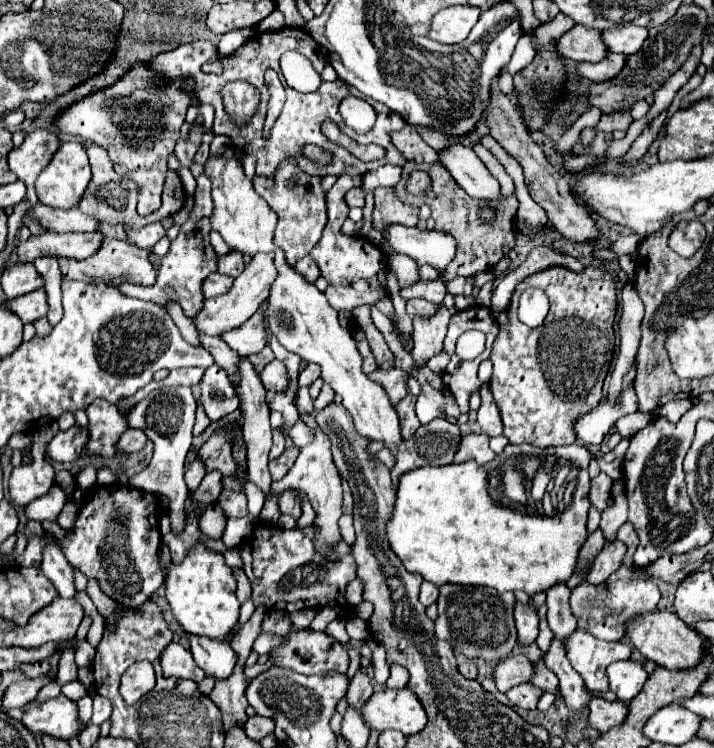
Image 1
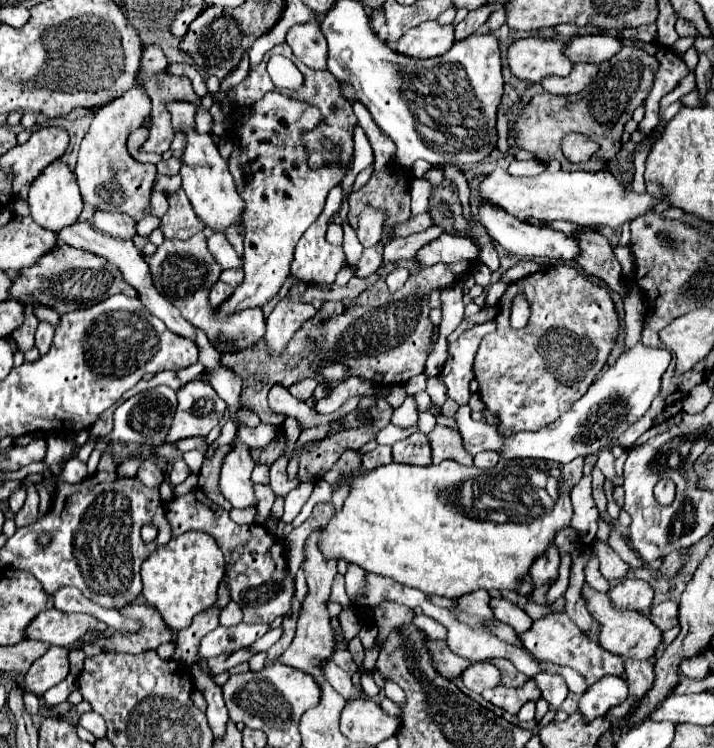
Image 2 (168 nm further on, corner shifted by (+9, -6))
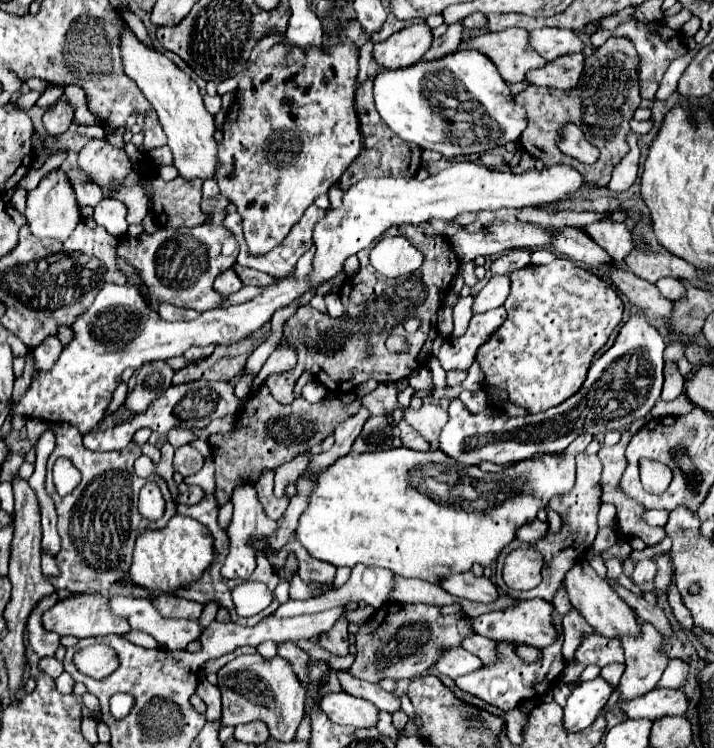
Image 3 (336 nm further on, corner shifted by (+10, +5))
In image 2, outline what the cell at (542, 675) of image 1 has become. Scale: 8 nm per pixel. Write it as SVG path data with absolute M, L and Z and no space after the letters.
M489 659L489 663L493 663L499 671L501 671L501 683L503 687L521 687L527 677L521 671L515 671L515 667L511 667L511 663L503 661L503 659Z

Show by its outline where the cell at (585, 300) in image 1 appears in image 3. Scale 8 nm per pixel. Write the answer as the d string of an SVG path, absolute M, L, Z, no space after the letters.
M556 258L546 266L532 264L520 268L510 274L510 280L512 290L504 304L508 318L478 348L476 362L486 374L486 382L498 390L504 390L512 404L526 408L530 414L544 412L580 390L594 354L608 342L612 330L620 324L624 306L620 296L604 278L574 264L568 258Z

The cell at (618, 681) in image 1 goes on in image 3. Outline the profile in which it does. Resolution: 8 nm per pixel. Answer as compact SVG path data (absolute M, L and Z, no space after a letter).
M602 676L590 680L590 682L580 682L564 708L564 726L570 732L580 732L584 728L588 728L596 716L600 714L600 710L604 708L604 704L608 702L610 694L614 692L614 686L608 684Z

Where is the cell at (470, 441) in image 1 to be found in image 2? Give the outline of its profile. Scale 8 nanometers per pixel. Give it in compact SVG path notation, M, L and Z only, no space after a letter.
M437 423L431 433L427 433L429 445L431 445L431 457L433 463L441 463L445 459L453 459L461 465L473 465L473 457L463 451L463 443L459 439L459 431L455 431L449 425Z

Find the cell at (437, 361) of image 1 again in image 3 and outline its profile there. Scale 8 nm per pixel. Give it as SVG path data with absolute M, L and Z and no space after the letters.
M492 276L488 280L488 284L474 296L472 312L482 314L482 312L502 306L508 298L508 292L510 292L510 278L508 276Z

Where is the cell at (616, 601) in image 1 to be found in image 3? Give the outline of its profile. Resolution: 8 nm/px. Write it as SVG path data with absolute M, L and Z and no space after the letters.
M650 558L636 562L632 580L634 580L638 586L646 586L650 580L654 580L654 576L656 576L656 564L654 564Z

